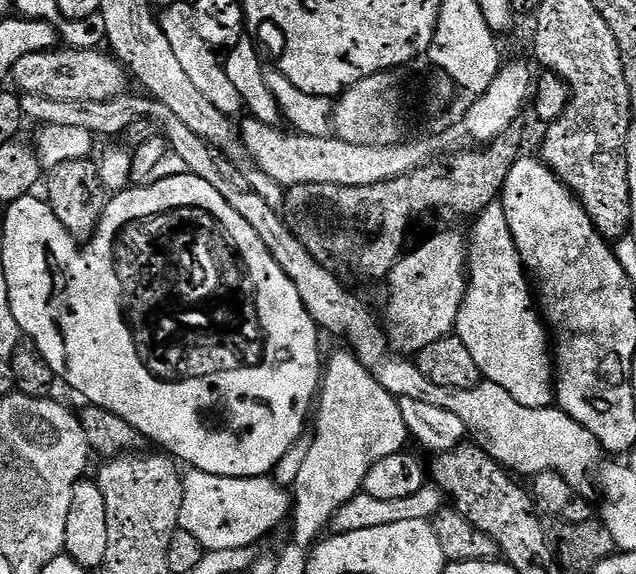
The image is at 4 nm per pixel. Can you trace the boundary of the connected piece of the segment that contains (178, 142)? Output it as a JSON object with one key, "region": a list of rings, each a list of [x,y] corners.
{"region":[[[127,92],[112,100],[73,102],[48,100],[48,96],[35,94],[21,95],[22,107],[31,123],[88,128],[96,136],[102,137],[103,134],[110,138],[106,140],[117,139],[114,138],[117,134],[118,137],[125,135],[127,128],[138,120],[154,120],[159,125],[161,137],[165,138],[171,151],[175,155],[178,153],[179,160],[186,165],[183,167],[200,180],[208,180],[208,184],[212,184],[212,188],[220,196],[224,196],[224,200],[228,200],[228,204],[232,204],[232,208],[236,208],[236,212],[240,212],[240,216],[244,216],[248,224],[252,224],[260,240],[272,252],[274,266],[284,268],[284,276],[288,276],[288,280],[296,284],[296,292],[300,292],[300,300],[304,300],[304,308],[308,308],[308,316],[312,316],[319,331],[326,333],[327,330],[330,334],[340,334],[347,338],[350,341],[349,347],[364,364],[364,368],[368,368],[371,376],[395,398],[425,400],[428,404],[436,404],[436,408],[444,408],[460,416],[467,431],[476,439],[477,445],[483,446],[507,470],[518,476],[533,476],[554,470],[557,474],[582,484],[586,478],[586,469],[594,465],[597,467],[603,461],[601,458],[604,458],[604,451],[596,436],[592,436],[588,428],[576,424],[576,420],[572,420],[572,416],[568,416],[561,408],[524,408],[524,404],[519,404],[512,396],[508,396],[508,392],[504,392],[500,384],[485,380],[472,388],[447,388],[445,384],[432,384],[432,380],[428,380],[428,376],[420,372],[417,361],[410,359],[409,362],[408,359],[393,354],[383,323],[378,323],[373,312],[356,295],[350,294],[348,287],[342,286],[341,280],[328,270],[330,268],[327,265],[317,262],[310,255],[308,248],[300,244],[300,240],[290,229],[285,217],[273,211],[267,201],[253,190],[242,184],[237,186],[233,177],[222,182],[227,171],[214,159],[216,154],[212,147],[200,140],[200,136],[196,136],[196,132],[187,128],[164,104],[149,96],[141,97],[137,98],[133,92]]]}

